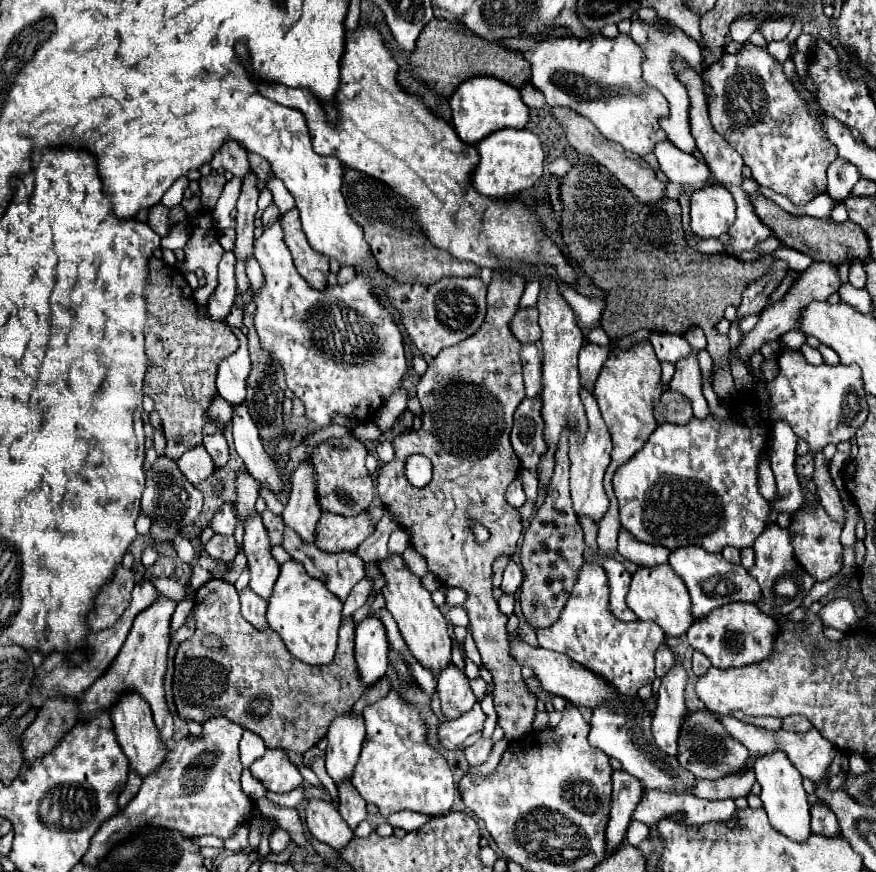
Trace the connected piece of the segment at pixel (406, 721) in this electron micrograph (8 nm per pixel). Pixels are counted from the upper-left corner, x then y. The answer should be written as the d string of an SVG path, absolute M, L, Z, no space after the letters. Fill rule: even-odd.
M390 692L384 700L364 708L364 724L366 724L364 748L360 752L360 764L356 764L356 776L352 776L352 784L360 792L360 796L368 804L378 806L382 816L390 816L400 810L414 810L434 816L446 814L454 802L456 786L446 758L426 744L426 726L420 718L420 712L414 706L408 706L404 700L400 700L396 692Z

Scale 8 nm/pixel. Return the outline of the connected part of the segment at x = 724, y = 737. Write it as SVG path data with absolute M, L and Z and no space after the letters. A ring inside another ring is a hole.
M706 710L690 712L684 720L680 740L678 740L678 762L688 768L696 778L716 780L732 772L740 772L746 768L748 750L736 742L728 732L724 732L724 726Z

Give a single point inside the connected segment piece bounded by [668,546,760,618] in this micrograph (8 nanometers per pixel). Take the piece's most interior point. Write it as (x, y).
(712, 581)

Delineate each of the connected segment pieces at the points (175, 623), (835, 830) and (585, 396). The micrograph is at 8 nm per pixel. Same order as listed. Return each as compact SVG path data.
M184 600L184 602L180 602L178 606L176 606L176 610L174 610L174 614L172 614L172 622L170 622L170 632L176 632L182 624L184 624L184 620L186 620L186 616L188 616L188 612L192 610L192 602L190 600Z
M816 802L810 806L812 814L812 832L826 836L826 838L836 838L840 836L840 826L836 814L822 802Z
M582 392L582 404L586 410L586 420L588 420L588 432L584 434L584 442L578 444L576 436L570 436L570 450L568 450L568 458L570 458L570 498L572 498L572 506L578 518L588 516L594 524L598 524L604 514L608 512L608 496L604 494L602 488L602 478L604 478L604 470L610 462L610 452L612 452L612 442L610 442L610 432L600 416L596 398L588 392Z

